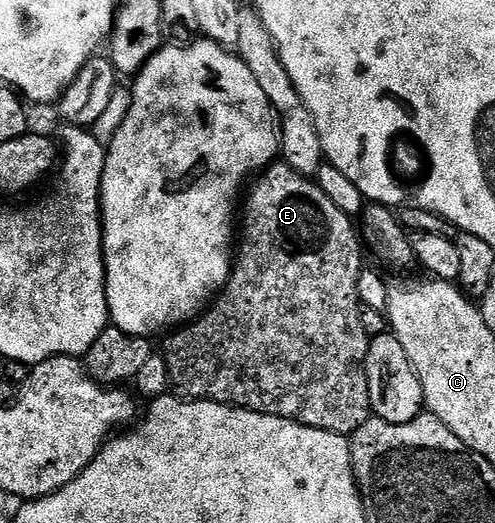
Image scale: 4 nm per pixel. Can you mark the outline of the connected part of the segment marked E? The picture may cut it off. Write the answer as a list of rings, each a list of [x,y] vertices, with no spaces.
[[[272,163],[254,178],[255,186],[247,197],[247,210],[241,213],[241,240],[237,245],[237,256],[233,261],[231,278],[221,292],[211,302],[209,308],[198,319],[176,328],[171,338],[164,343],[161,356],[168,365],[170,388],[174,396],[188,401],[216,401],[222,405],[236,405],[238,409],[248,409],[254,413],[268,413],[274,417],[284,417],[314,429],[324,429],[334,433],[350,435],[373,416],[367,382],[367,352],[371,346],[365,327],[361,327],[361,306],[357,283],[363,274],[364,246],[356,222],[341,207],[329,200],[329,195],[321,191],[318,180],[293,171],[285,163]]]

